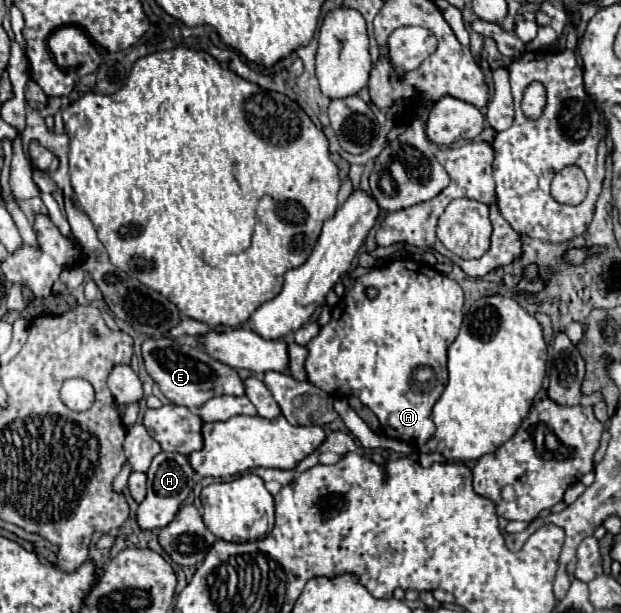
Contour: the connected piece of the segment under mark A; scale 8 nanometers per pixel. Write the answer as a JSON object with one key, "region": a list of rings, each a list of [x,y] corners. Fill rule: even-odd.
{"region":[[[396,260],[384,268],[372,268],[340,298],[340,308],[338,304],[332,308],[330,322],[306,344],[308,358],[304,368],[308,382],[332,396],[356,396],[378,416],[384,436],[400,442],[418,442],[422,446],[436,430],[430,412],[448,382],[446,350],[458,336],[462,304],[464,292],[460,284],[424,262]],[[366,288],[376,290],[372,300],[366,296]]]}

